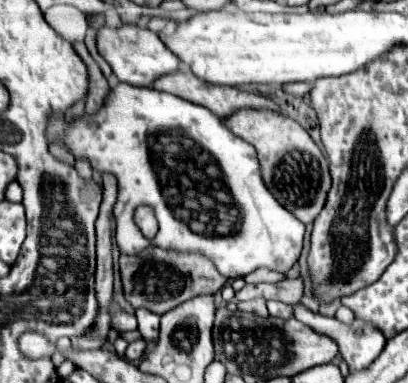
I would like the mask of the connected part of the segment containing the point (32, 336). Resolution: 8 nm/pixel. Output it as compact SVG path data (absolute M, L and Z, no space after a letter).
M24 331L18 339L18 349L26 355L26 357L52 357L58 347L56 343L50 343L46 337L42 337L42 333L34 333L34 331Z

